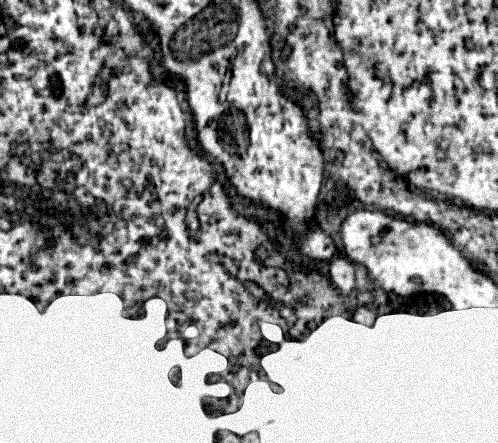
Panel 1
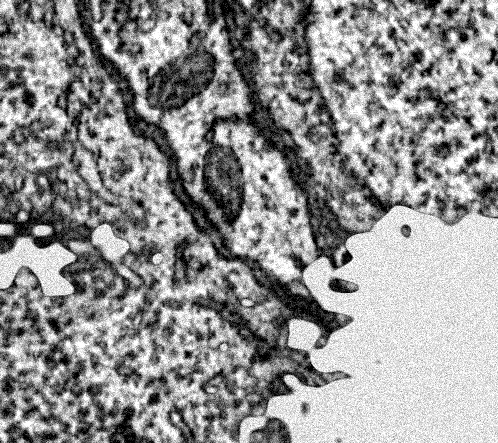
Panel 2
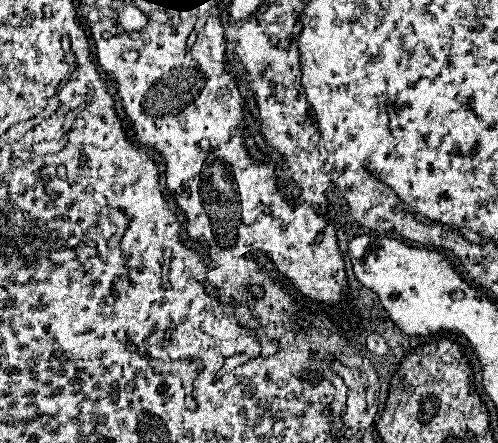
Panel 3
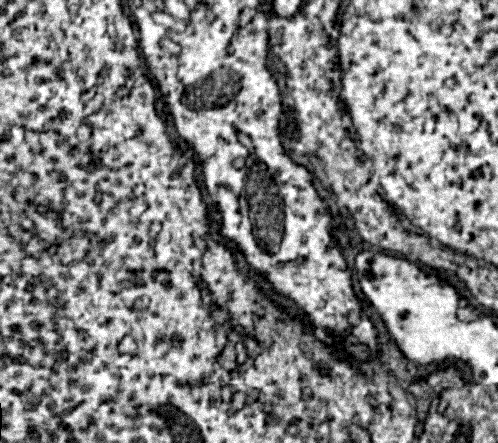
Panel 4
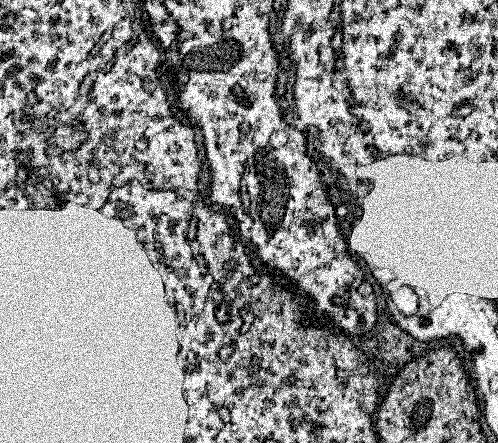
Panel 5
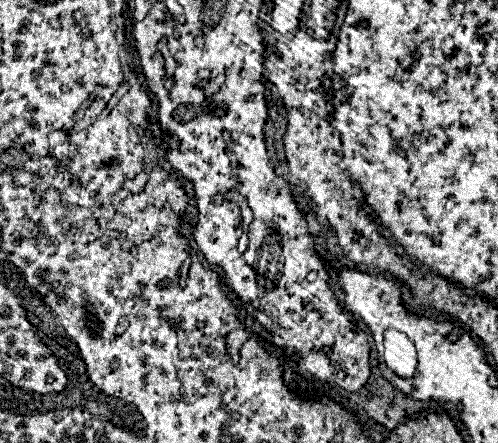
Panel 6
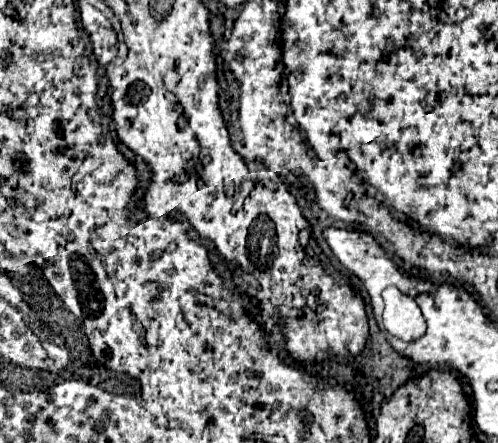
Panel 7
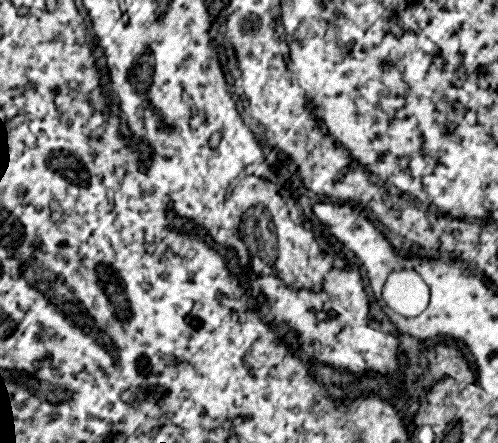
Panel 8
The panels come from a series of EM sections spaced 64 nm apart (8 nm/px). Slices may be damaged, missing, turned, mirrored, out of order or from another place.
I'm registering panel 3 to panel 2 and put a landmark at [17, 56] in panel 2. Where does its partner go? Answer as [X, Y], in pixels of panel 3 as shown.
[18, 52]

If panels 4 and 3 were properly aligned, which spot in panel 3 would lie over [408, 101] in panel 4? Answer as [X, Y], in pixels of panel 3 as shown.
[362, 102]

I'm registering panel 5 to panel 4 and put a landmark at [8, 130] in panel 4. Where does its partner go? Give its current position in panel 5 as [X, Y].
[14, 85]

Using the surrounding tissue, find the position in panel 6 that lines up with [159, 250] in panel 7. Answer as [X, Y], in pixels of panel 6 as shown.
[164, 281]

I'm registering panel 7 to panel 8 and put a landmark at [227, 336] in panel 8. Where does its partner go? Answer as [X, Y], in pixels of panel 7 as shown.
[194, 334]

